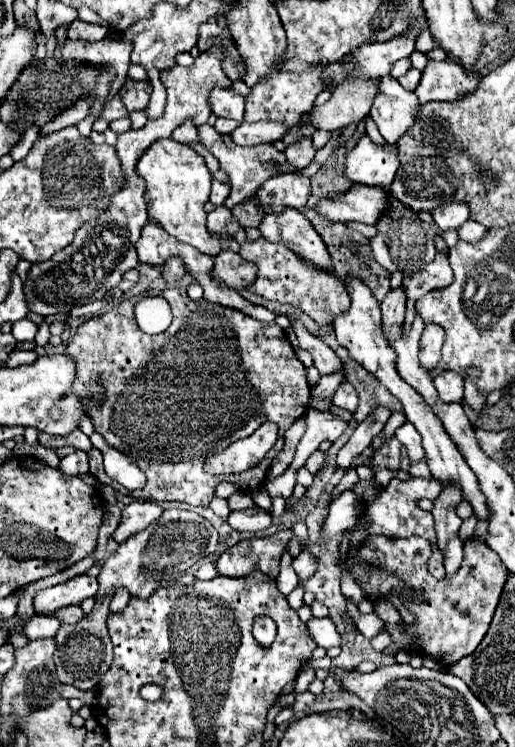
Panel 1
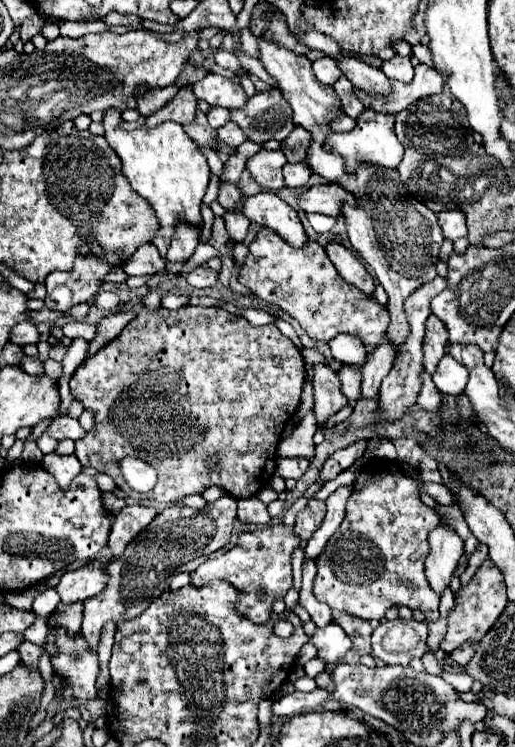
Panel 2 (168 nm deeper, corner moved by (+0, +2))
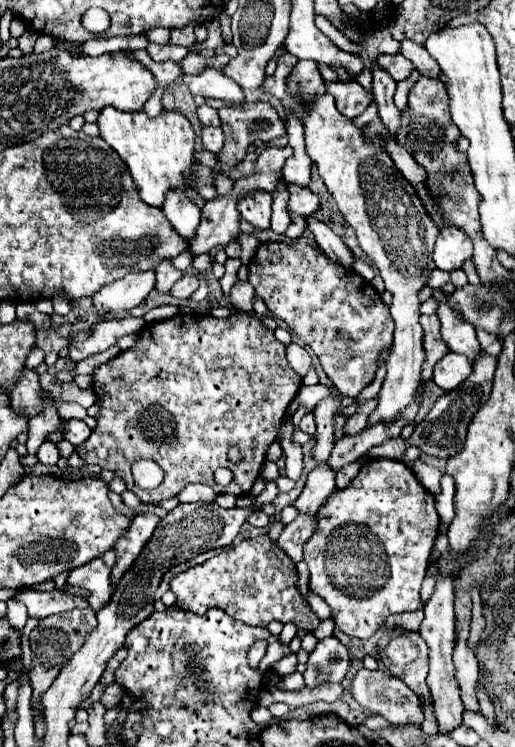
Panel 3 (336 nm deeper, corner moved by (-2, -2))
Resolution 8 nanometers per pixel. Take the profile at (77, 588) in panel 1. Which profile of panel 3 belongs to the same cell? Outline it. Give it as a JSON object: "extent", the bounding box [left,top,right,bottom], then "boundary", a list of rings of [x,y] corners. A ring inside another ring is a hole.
{"extent":[67,551,115,611],"boundary":[[[107,551],[105,555],[93,559],[85,567],[77,567],[77,571],[69,573],[67,583],[73,587],[83,587],[89,591],[87,603],[93,611],[101,609],[113,593],[111,587],[111,567],[115,565],[115,551]]]}

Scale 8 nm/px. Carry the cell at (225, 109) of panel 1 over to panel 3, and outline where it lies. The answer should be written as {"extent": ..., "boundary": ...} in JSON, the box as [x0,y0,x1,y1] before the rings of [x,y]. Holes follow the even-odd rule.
{"extent":[185,67,245,105],"boundary":[[[213,67],[203,69],[201,75],[185,77],[185,83],[193,95],[201,95],[205,99],[221,99],[233,105],[241,105],[245,101],[243,89],[231,77]]]}

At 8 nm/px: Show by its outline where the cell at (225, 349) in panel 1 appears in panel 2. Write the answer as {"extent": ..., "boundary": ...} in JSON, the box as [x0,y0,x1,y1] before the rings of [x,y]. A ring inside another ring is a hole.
{"extent":[69,303,305,503],"boundary":[[[127,303],[123,307],[135,309],[139,313],[139,319],[131,321],[117,339],[113,339],[109,345],[99,349],[85,365],[81,365],[75,371],[73,379],[69,381],[73,397],[79,399],[83,403],[83,407],[95,411],[95,431],[91,431],[83,439],[75,441],[75,455],[79,457],[81,465],[83,467],[95,467],[101,473],[113,475],[111,473],[111,461],[119,463],[119,459],[123,459],[125,455],[141,457],[147,463],[151,463],[157,469],[157,475],[159,475],[157,487],[151,493],[145,493],[141,497],[151,499],[151,501],[159,501],[159,503],[181,501],[181,497],[191,495],[191,493],[203,493],[211,485],[221,487],[227,495],[231,495],[235,499],[253,497],[273,477],[273,473],[275,473],[275,451],[277,451],[277,443],[279,443],[279,439],[285,431],[285,421],[289,421],[295,415],[295,411],[299,407],[299,401],[301,401],[301,391],[303,391],[303,381],[305,381],[305,361],[301,357],[301,351],[293,345],[291,339],[281,335],[281,331],[275,325],[253,327],[253,325],[249,325],[247,319],[235,317],[229,311],[219,309],[219,307],[209,307],[207,309],[207,307],[185,305],[185,307],[175,309],[175,311],[169,311],[169,309],[163,309],[163,307],[159,307],[159,309],[141,309],[141,303]],[[207,457],[217,457],[217,467],[213,471],[207,471]]]}

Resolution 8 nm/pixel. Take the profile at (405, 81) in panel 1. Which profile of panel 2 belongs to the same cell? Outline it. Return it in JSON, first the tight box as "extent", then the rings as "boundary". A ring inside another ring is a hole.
{"extent":[381,55,413,83],"boundary":[[[393,55],[389,61],[383,63],[381,71],[389,79],[397,79],[403,83],[409,83],[413,79],[413,65],[411,65],[409,57],[403,57],[403,55]]]}

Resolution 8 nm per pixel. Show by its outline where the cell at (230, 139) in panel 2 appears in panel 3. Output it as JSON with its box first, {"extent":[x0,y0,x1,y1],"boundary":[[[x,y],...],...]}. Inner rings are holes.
{"extent":[203,127,225,153],"boundary":[[[203,127],[203,145],[205,149],[217,153],[223,149],[223,143],[225,143],[225,133],[221,127]]]}

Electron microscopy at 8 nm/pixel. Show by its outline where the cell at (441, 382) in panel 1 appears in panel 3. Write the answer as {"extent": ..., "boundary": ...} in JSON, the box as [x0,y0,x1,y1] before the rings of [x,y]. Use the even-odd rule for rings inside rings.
{"extent":[433,353,471,393],"boundary":[[[447,353],[435,367],[433,381],[437,387],[441,387],[445,393],[457,389],[467,377],[471,375],[471,363],[465,359],[465,355]]]}

